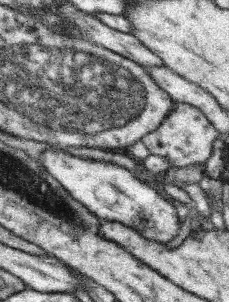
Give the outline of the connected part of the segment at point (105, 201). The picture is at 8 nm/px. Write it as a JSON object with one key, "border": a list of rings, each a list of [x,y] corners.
{"border":[[[52,148],[43,150],[37,160],[72,199],[82,203],[99,219],[120,222],[136,230],[142,238],[160,244],[170,242],[178,233],[178,216],[170,201],[162,199],[152,187],[144,185],[126,168],[112,162],[73,156],[62,149]]]}

